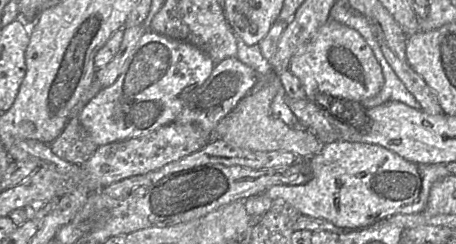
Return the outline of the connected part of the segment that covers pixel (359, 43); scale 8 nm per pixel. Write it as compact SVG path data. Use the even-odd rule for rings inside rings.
M329 19L318 31L317 33L291 58L289 64L289 70L301 81L306 98L315 101L316 96L318 94L324 93L330 96L333 96L338 99L346 99L354 102L362 102L363 100L370 99L377 95L384 84L384 77L382 73L382 68L375 58L372 49L367 44L365 39L361 36L361 34L346 25L338 23L332 19Z

